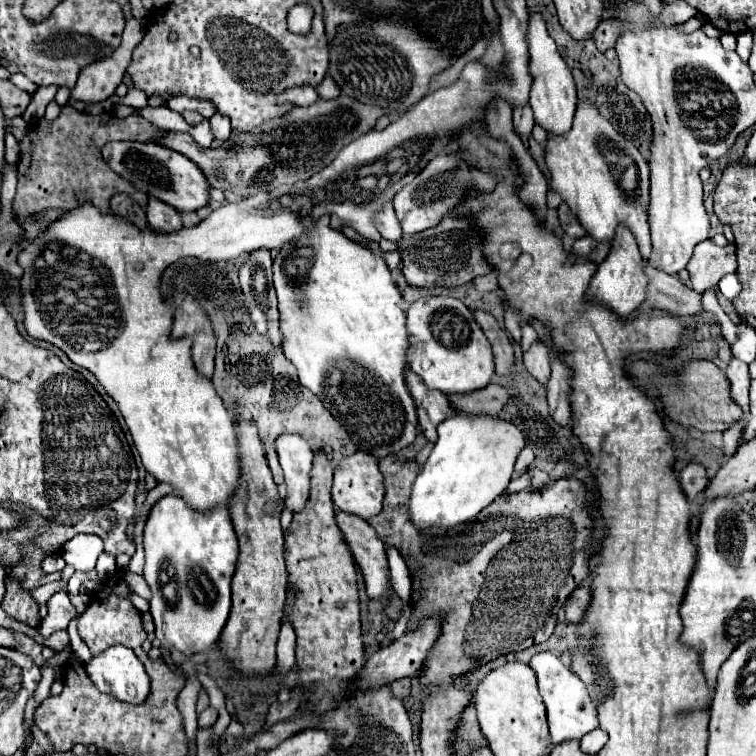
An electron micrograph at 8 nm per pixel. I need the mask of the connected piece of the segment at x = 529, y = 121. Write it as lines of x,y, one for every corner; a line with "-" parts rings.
529,105
525,107
513,107
513,127
515,127
515,133
525,137
525,135
531,135
533,131
533,111

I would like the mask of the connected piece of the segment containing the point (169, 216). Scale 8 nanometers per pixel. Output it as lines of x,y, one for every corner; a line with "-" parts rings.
149,199
147,221
155,233
175,233
183,229
179,213
173,207
167,207
167,203
159,203
157,199

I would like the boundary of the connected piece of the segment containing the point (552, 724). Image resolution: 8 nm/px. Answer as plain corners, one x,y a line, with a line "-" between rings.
537,653
529,661
529,665
537,673
539,691
541,691
543,703
547,707
549,735
551,735
549,751
553,751
553,747
557,747
559,743
565,743
569,739
581,739
585,733
593,731
599,725
599,721
597,721
599,709
595,707
595,701
591,701
591,697
587,695
587,685
575,673
571,673
559,661
559,657
555,657
553,653

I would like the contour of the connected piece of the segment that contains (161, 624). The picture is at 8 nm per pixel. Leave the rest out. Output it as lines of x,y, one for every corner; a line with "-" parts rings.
161,497
145,523
143,579
151,587
155,635
177,651
207,653
219,639
231,609
231,577
237,561
237,537
225,507
197,513
181,497

